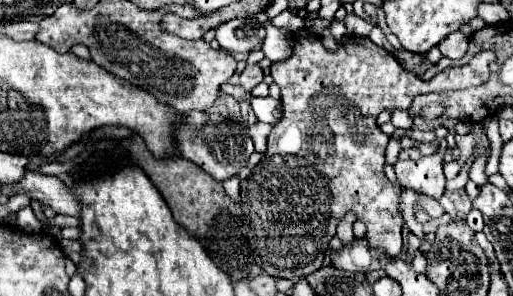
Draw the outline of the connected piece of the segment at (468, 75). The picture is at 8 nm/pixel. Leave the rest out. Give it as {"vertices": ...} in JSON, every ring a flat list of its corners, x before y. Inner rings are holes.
{"vertices":[[297,37,295,39,295,45,293,45,293,55,287,59,287,61,281,61,281,63,273,63,271,65,271,77,273,81,281,87,281,105,283,105,283,117,277,125,273,125,273,131,269,135,269,147,263,155,263,159,259,161,259,165,255,165,251,169,251,175,247,179,241,181,241,209,243,209,243,227,247,231,247,237,249,237,249,245,251,245,251,253,253,253,253,261,271,277,283,277,283,279,295,279,299,275,311,275,311,271,315,271,315,267,323,267,323,261,327,257,327,247,329,247,329,241,331,237,335,235,335,227,337,223,347,215,347,213,355,213,359,221,363,221,367,225,367,233,365,237,369,239,371,247,383,247,387,251,387,255,391,257,397,257,401,253,401,227,403,227,403,217,401,217,401,185,397,183,391,183,385,173,383,173,383,163,385,163,385,147,389,143,389,137,379,129,377,125,377,115,385,109,409,109,411,107,411,101,415,95,421,95,421,93,429,93,429,91,435,91,435,89,465,89,469,85,481,85,483,81,489,79,489,65,491,61,495,61,495,51,481,51,479,55,475,55,471,59,469,65,461,67,461,69,445,69,441,75,433,77,431,81,421,81,419,77,415,77,413,73,405,71,399,61,389,53,385,51,383,47,375,45,371,39,367,37,349,37,349,39,343,39,337,47,335,53,329,53,323,45,321,45,321,39,319,37],[319,101,337,101,335,107,331,107,329,111,327,109,321,109]]}

